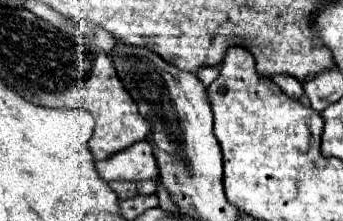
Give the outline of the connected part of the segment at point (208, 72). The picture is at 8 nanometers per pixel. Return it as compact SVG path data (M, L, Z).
M213 65L213 67L203 67L203 69L197 71L197 77L201 79L201 83L203 83L205 87L209 87L209 85L217 79L217 75L219 75L219 67L217 67L217 65Z

